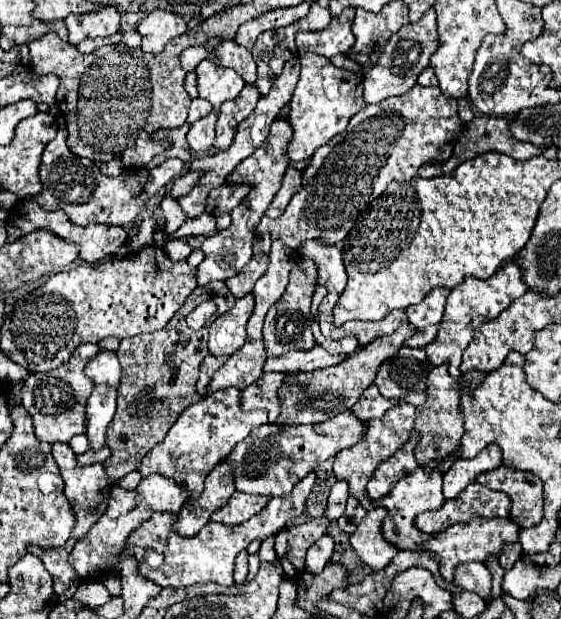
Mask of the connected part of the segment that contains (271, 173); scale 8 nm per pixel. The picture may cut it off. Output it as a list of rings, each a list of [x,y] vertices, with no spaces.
[[[274,120],[270,126],[270,136],[266,140],[264,146],[260,146],[252,156],[248,156],[246,160],[240,162],[240,166],[236,166],[236,170],[226,178],[226,182],[230,184],[246,184],[250,186],[250,194],[244,198],[242,204],[238,204],[230,216],[232,216],[232,224],[230,228],[217,232],[214,236],[208,236],[202,244],[202,252],[204,252],[204,260],[198,266],[198,286],[206,286],[214,280],[228,280],[230,276],[236,276],[242,266],[250,260],[252,256],[252,238],[254,238],[254,228],[258,226],[262,214],[266,212],[268,204],[272,202],[276,190],[282,184],[284,172],[290,164],[288,158],[288,144],[292,140],[292,126],[288,120]]]

